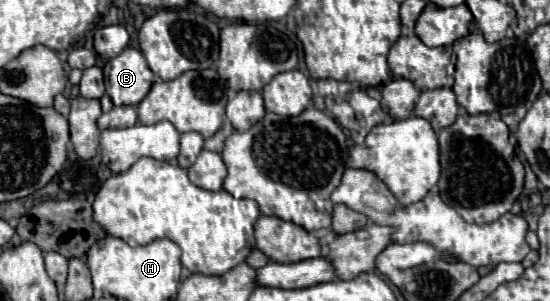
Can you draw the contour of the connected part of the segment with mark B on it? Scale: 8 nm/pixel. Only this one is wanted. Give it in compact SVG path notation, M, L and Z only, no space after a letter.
M130 46L104 66L104 76L106 94L114 106L136 106L154 82L154 72L148 68L142 52Z

